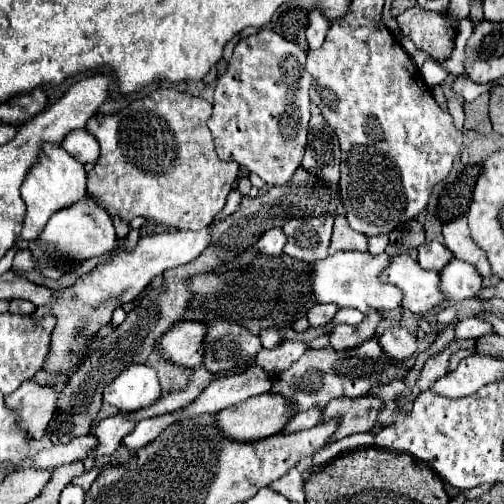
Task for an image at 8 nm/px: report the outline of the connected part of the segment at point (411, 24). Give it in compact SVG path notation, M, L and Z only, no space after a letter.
M421 6L407 8L397 16L401 32L423 52L437 60L445 60L453 50L453 36L445 14L423 10Z

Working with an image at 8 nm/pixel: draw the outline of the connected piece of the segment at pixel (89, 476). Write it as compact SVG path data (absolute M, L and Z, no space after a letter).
M91 468L89 472L83 472L79 478L75 478L75 480L73 480L73 484L83 486L83 490L87 490L87 488L93 484L93 480L97 478L97 474L99 474L99 468Z

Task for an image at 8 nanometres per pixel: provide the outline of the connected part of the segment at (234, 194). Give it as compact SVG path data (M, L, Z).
M233 189L229 193L229 196L227 197L227 202L226 202L225 207L223 208L223 210L220 213L218 213L214 217L213 220L214 221L222 220L222 219L226 218L227 216L231 215L232 213L234 213L235 210L237 210L237 208L239 207L241 198L242 198L242 195L236 189Z

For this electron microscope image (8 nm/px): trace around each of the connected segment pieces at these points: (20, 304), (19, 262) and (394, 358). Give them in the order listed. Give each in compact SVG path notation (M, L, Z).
M11 300L11 314L21 314L21 316L31 316L35 312L35 304L27 302L27 300Z
M19 250L15 254L15 260L13 260L13 270L31 270L31 268L33 268L31 252L29 250Z
M397 326L397 328L391 328L379 336L379 346L389 356L389 360L393 364L397 364L397 362L403 362L415 354L417 338L411 332L407 332L405 328Z

